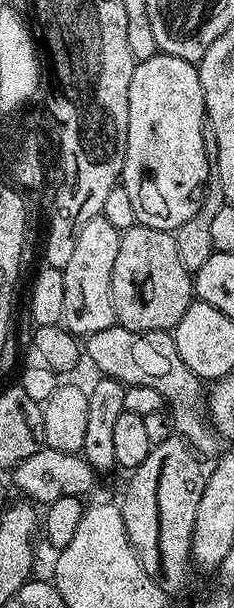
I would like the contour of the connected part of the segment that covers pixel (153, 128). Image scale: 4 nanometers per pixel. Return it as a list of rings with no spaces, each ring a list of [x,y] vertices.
[[[159,51],[135,64],[132,83],[128,83],[128,139],[120,184],[132,198],[137,224],[177,231],[192,219],[192,215],[196,215],[206,194],[208,179],[208,159],[204,159],[204,127],[207,123],[204,91],[200,87],[195,62]]]

